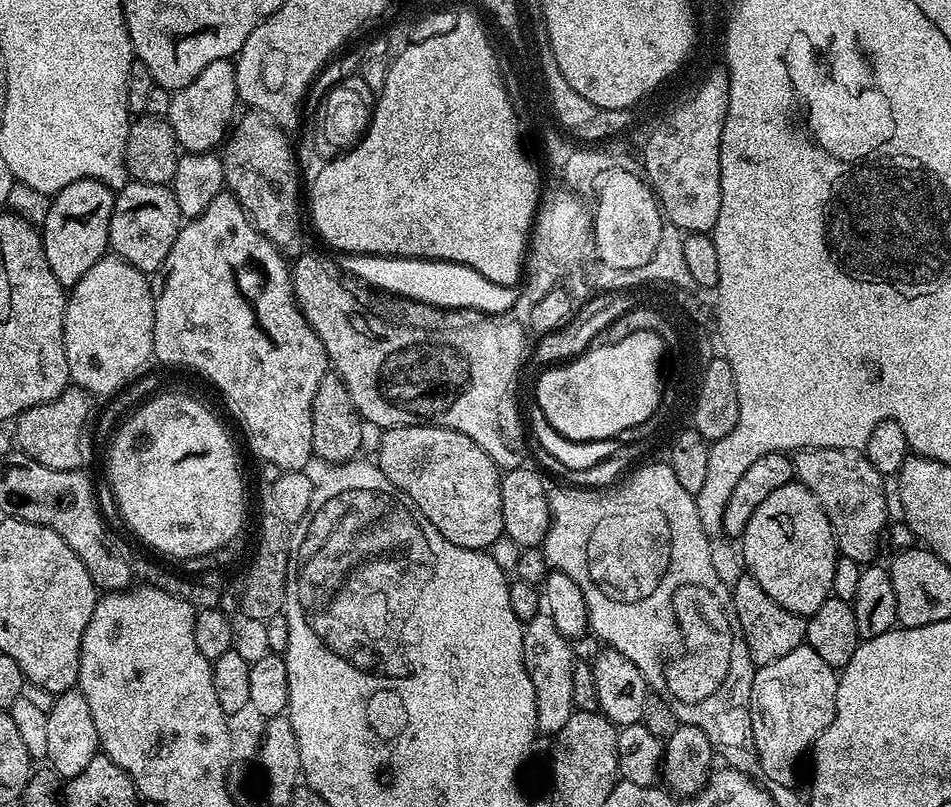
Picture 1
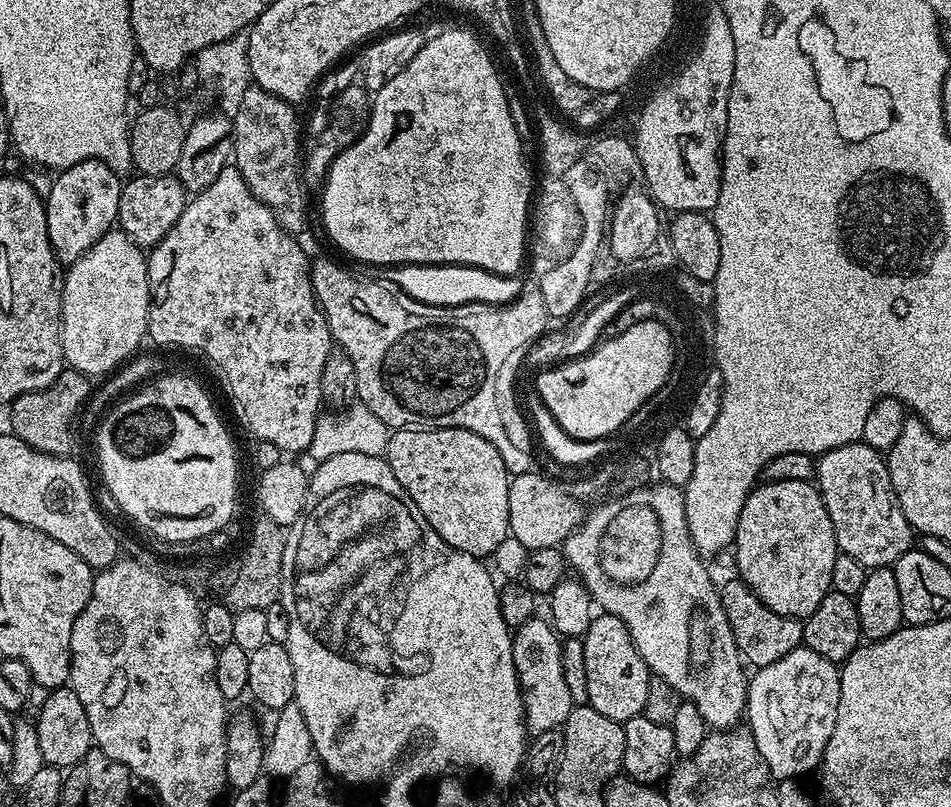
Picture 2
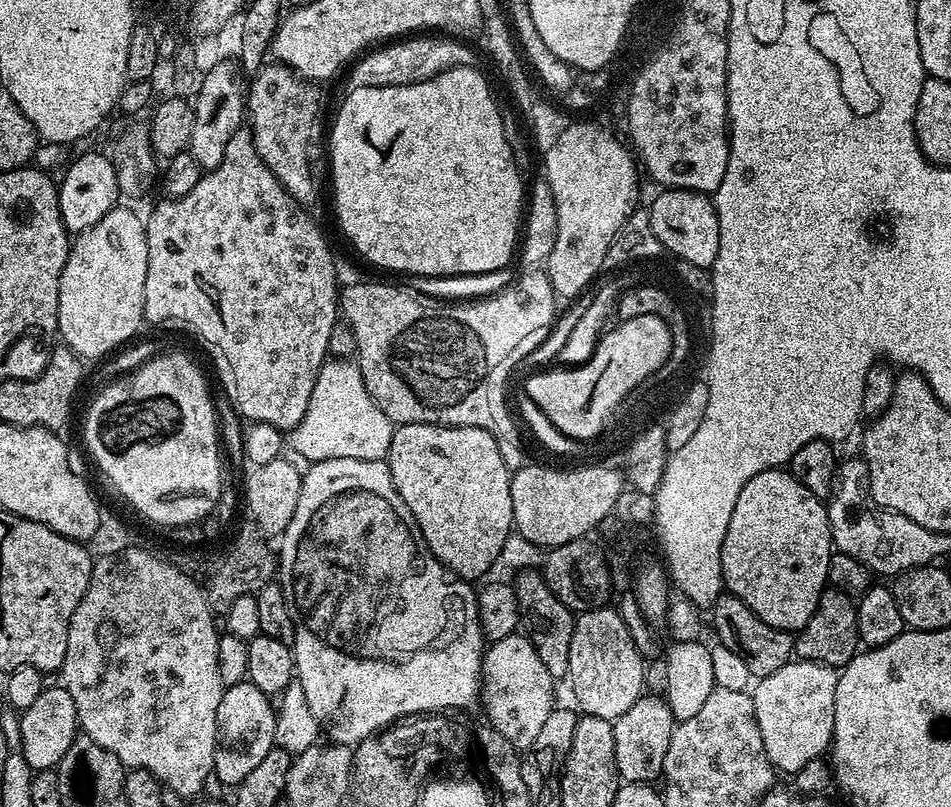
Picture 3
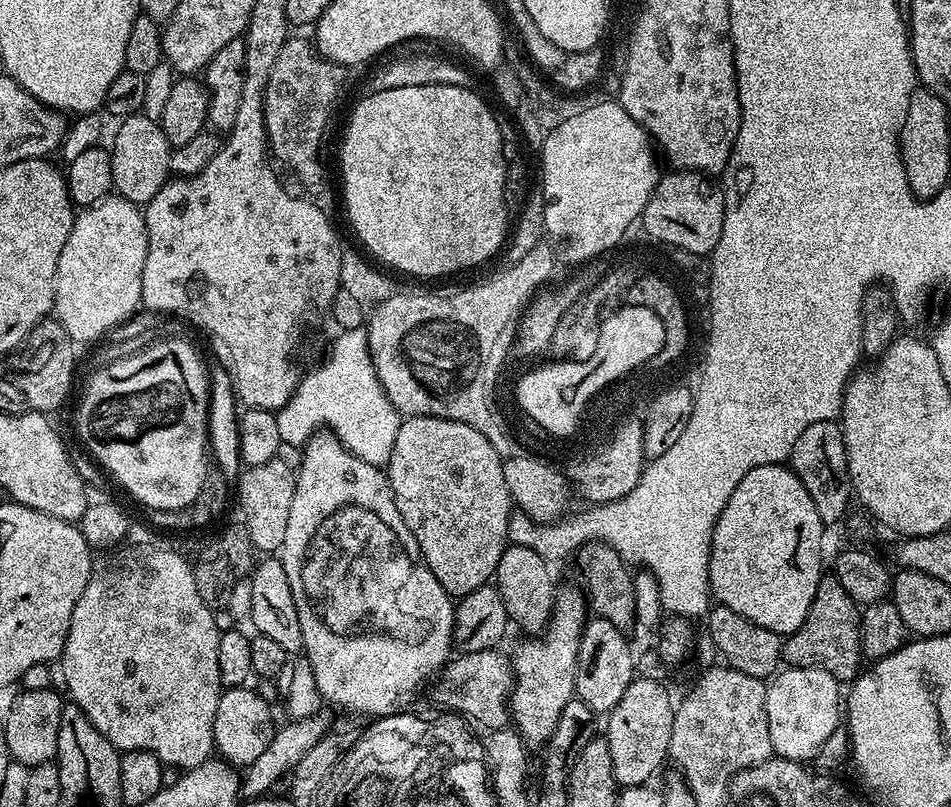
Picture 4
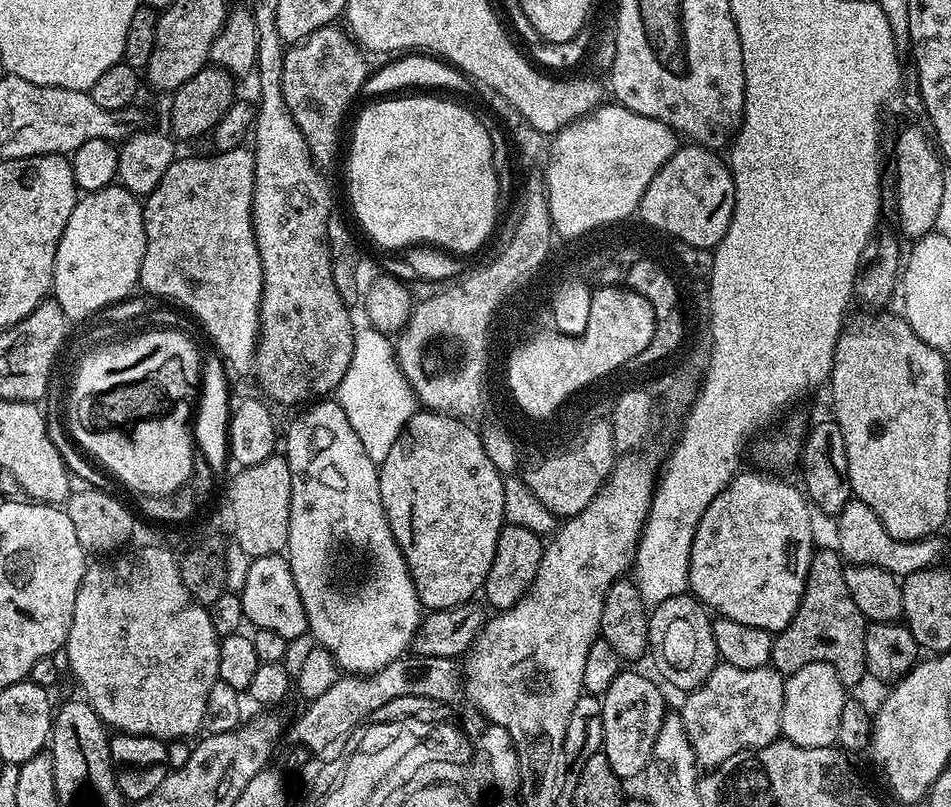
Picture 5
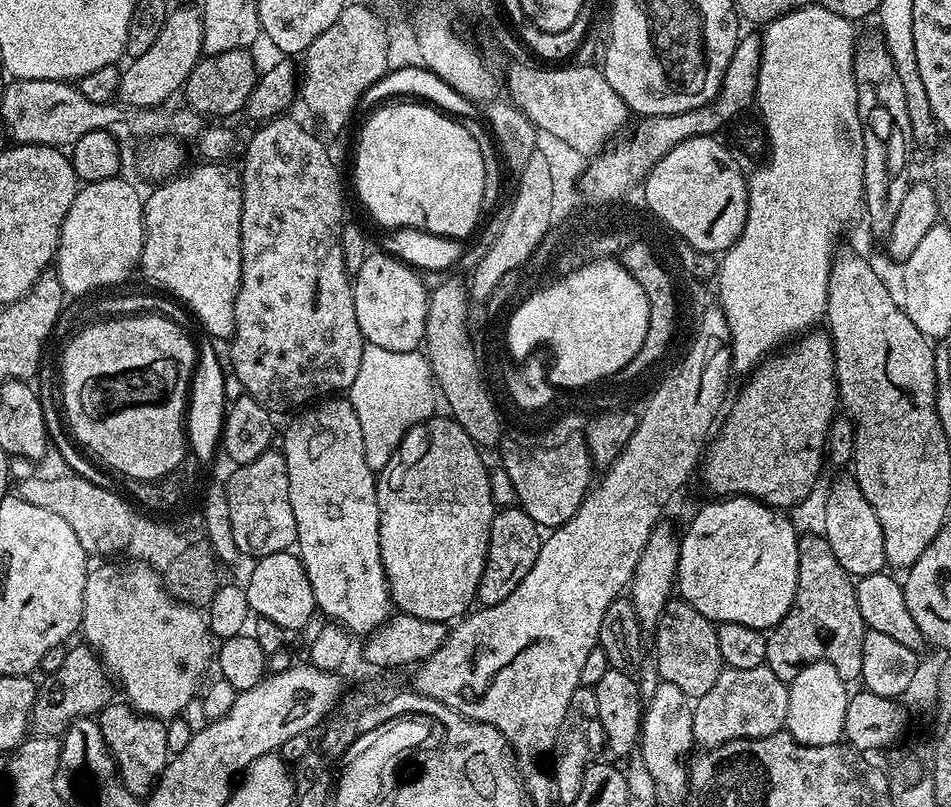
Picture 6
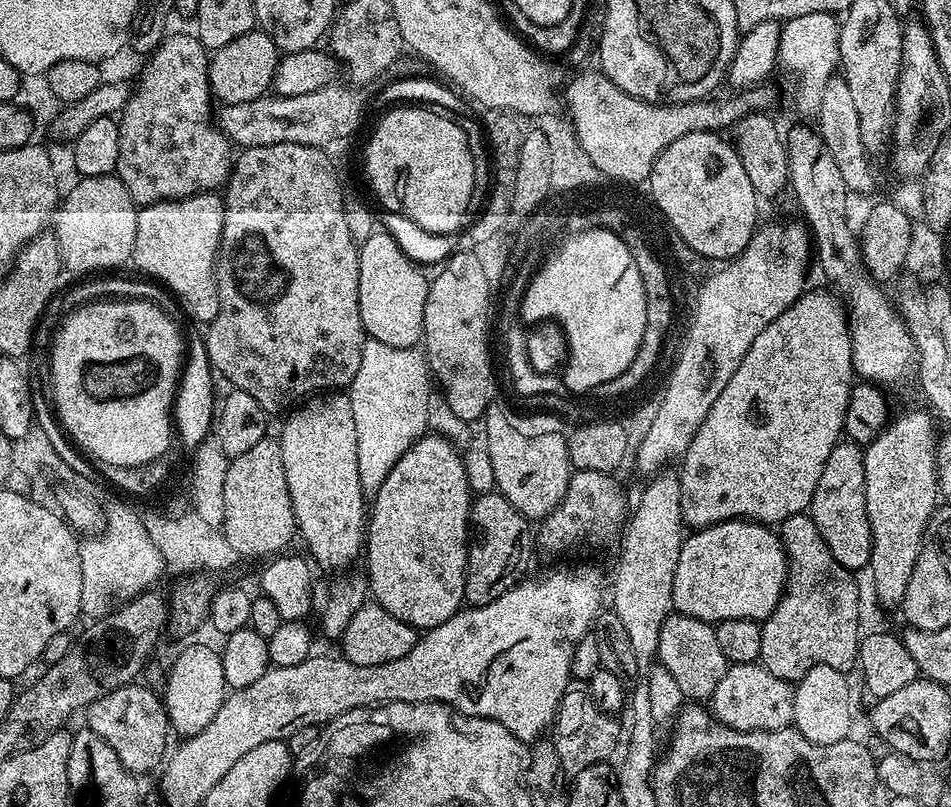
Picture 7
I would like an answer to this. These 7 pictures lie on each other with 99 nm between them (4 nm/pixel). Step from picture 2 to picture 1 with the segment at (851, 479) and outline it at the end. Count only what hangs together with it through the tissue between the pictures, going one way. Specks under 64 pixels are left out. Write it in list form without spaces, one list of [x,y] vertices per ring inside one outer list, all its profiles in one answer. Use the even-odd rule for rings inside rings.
[[[830,447],[799,449],[793,455],[793,473],[795,479],[806,485],[818,498],[830,522],[839,555],[861,564],[871,563],[889,517],[886,512],[884,477],[870,465],[863,451]]]

